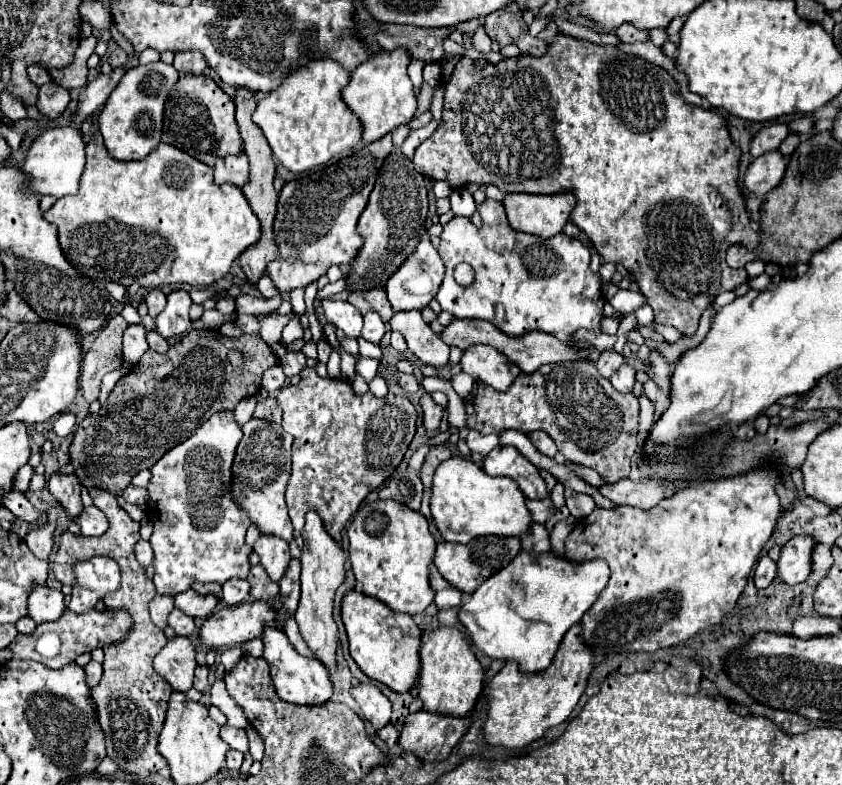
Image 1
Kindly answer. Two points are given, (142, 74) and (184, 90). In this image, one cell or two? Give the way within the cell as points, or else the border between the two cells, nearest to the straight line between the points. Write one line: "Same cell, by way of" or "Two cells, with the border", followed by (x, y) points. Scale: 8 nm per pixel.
Two cells, with the border (161, 142), (165, 101), (170, 90), (177, 84), (180, 76)

